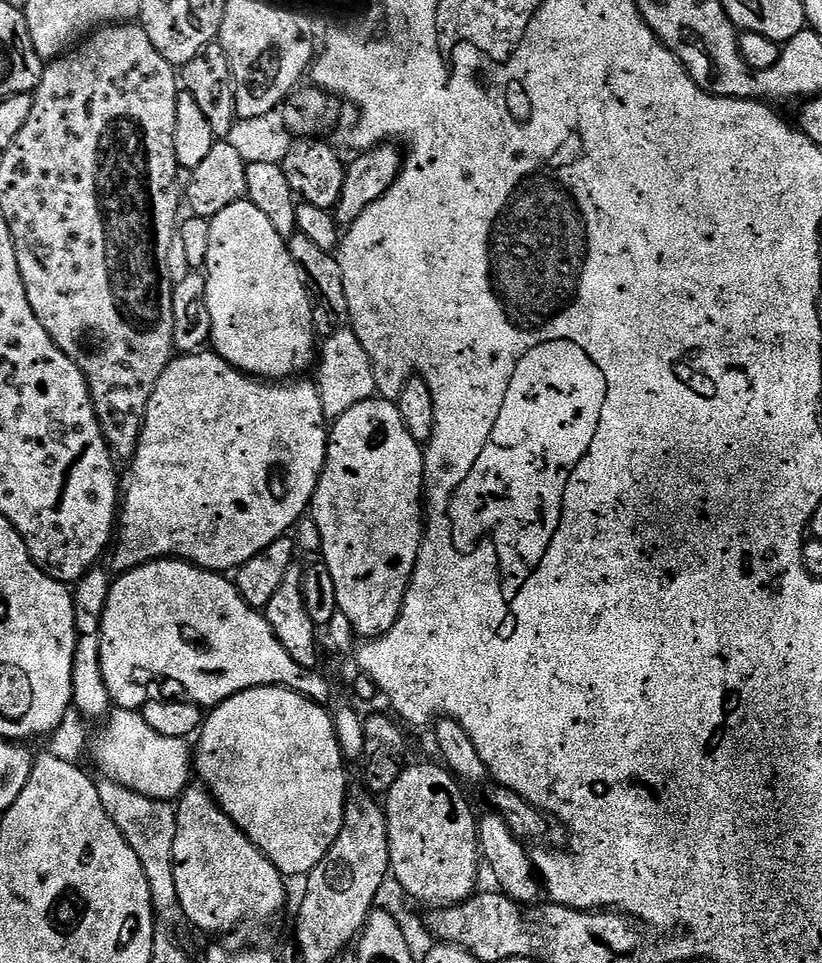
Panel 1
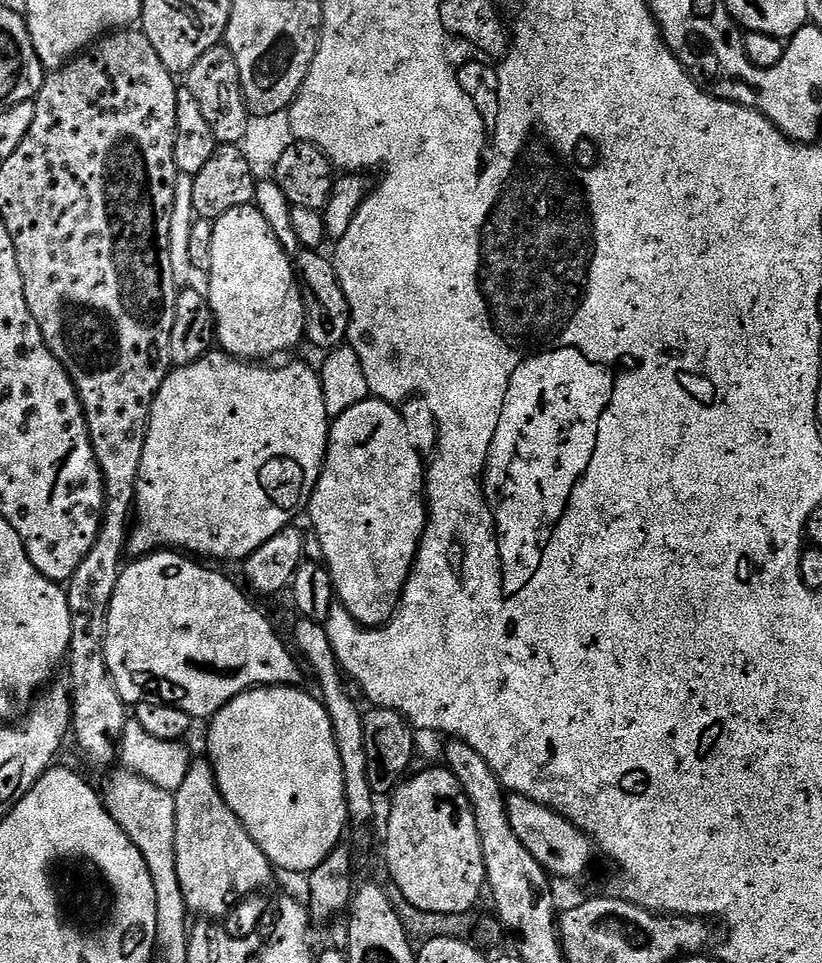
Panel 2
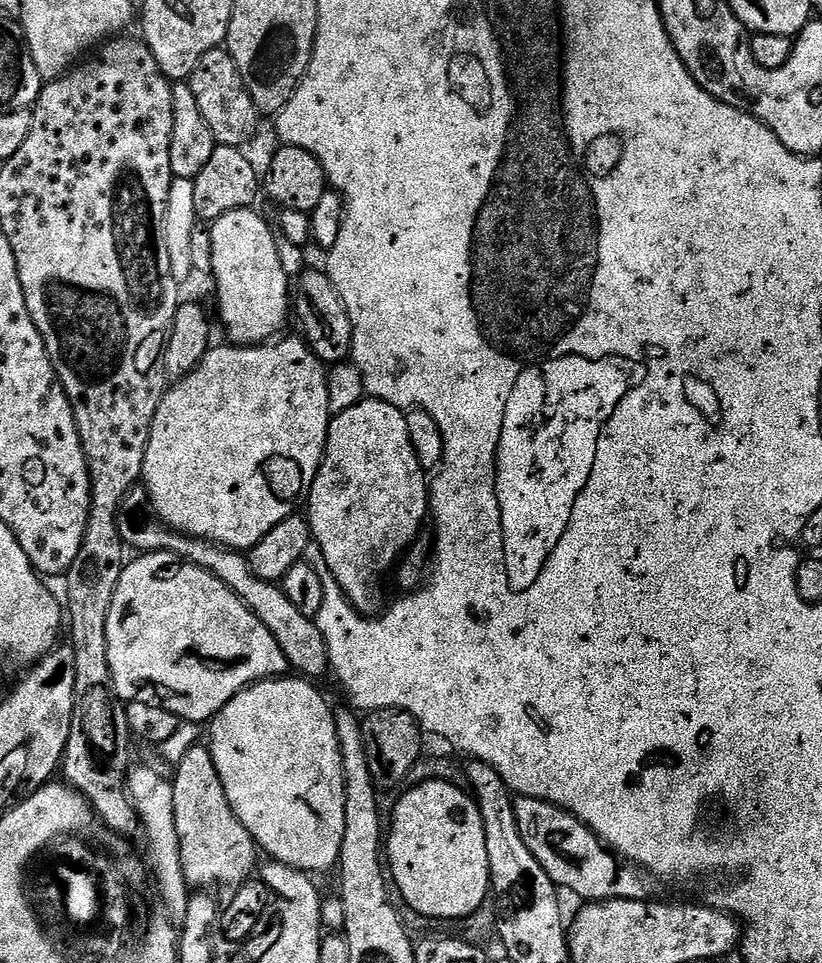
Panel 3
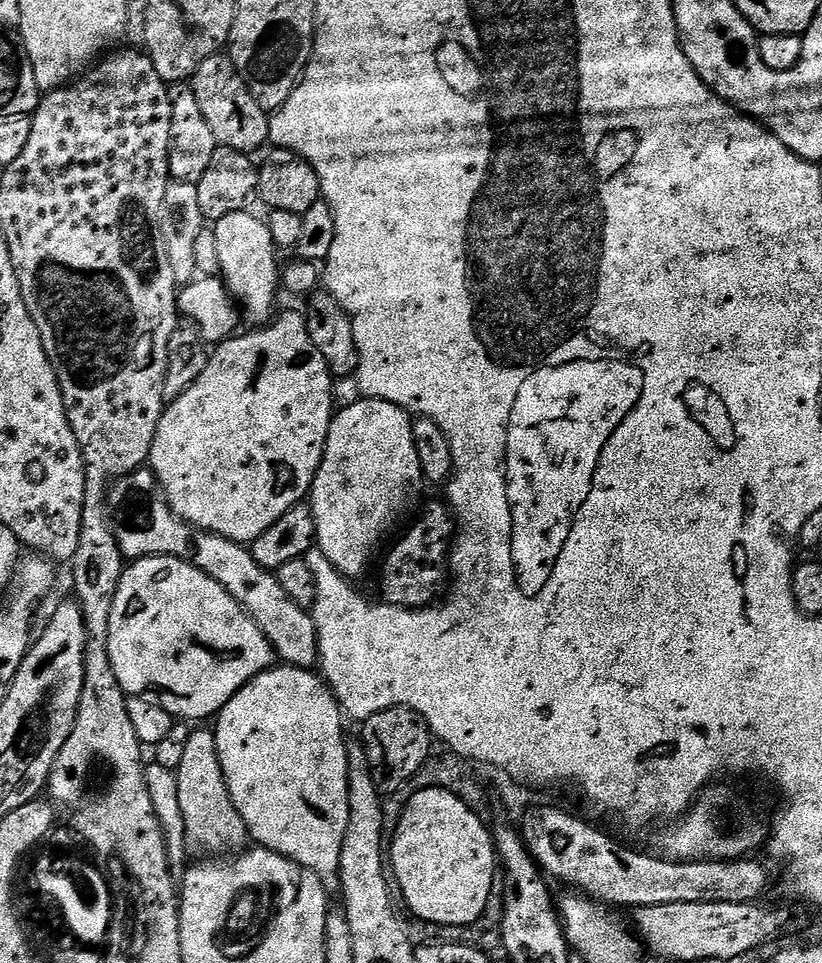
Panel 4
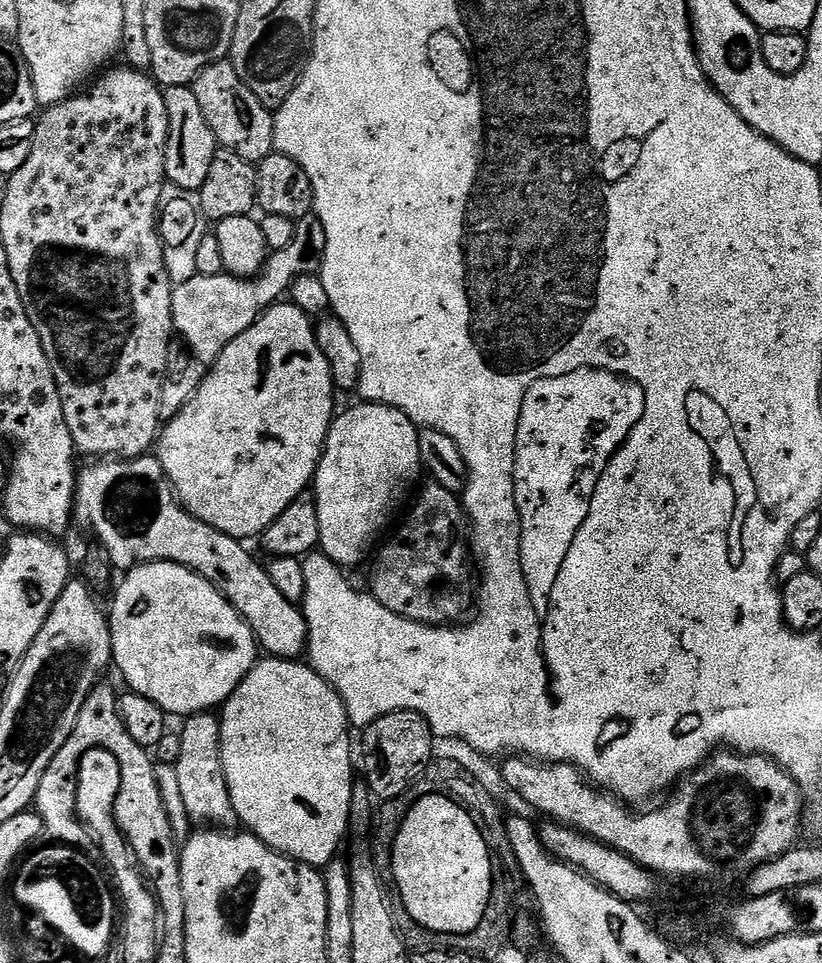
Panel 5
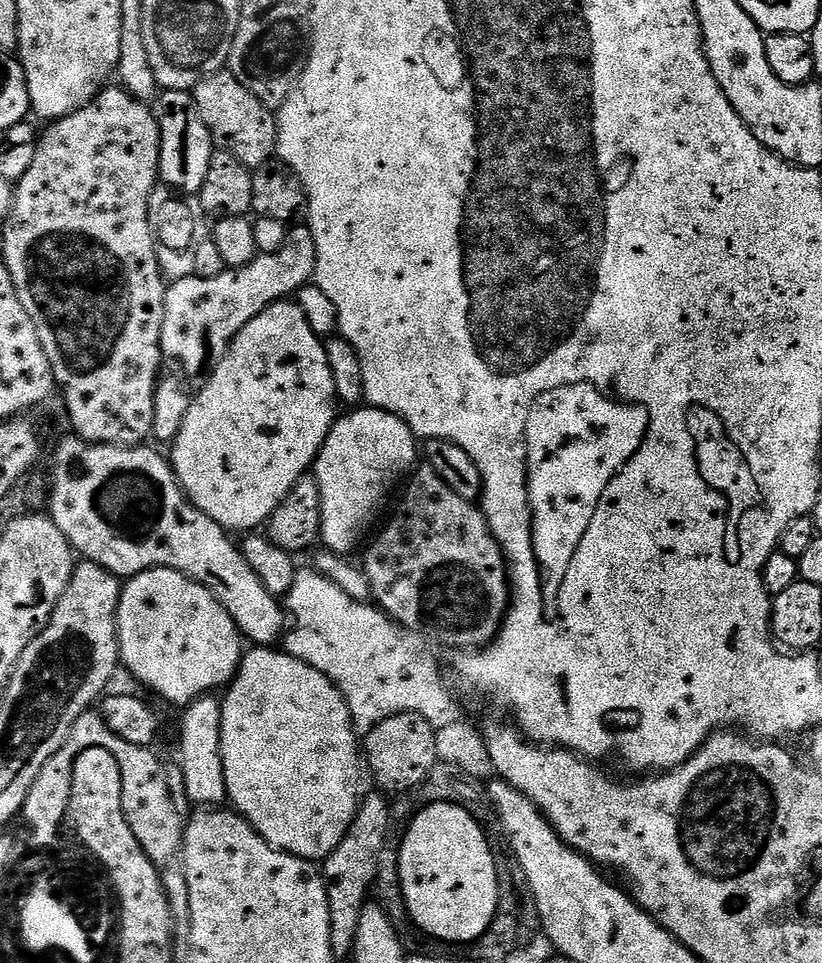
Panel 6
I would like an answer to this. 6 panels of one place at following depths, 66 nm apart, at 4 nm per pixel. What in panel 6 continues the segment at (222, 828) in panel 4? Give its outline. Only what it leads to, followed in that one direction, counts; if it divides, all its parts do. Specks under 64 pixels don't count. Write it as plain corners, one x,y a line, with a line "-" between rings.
216,694
200,696
183,709
180,716
180,757
178,763
186,781
186,794
196,806
220,806
228,800
226,770
222,762
221,697

